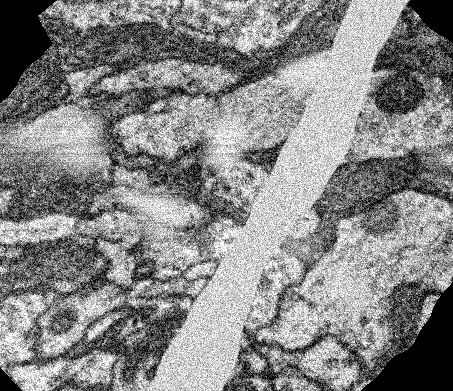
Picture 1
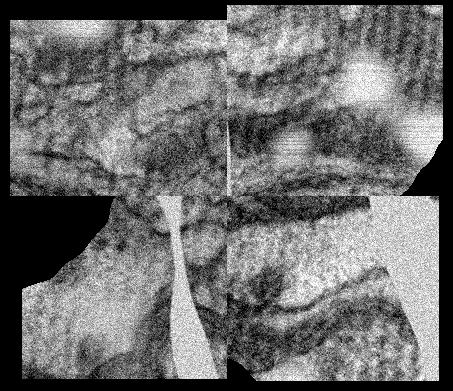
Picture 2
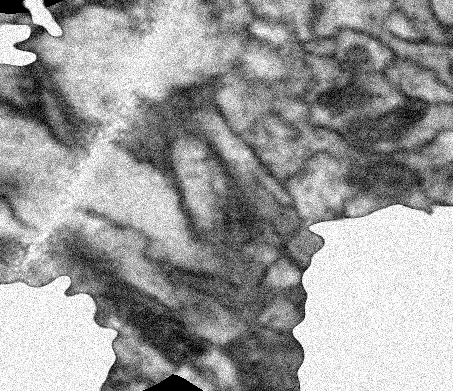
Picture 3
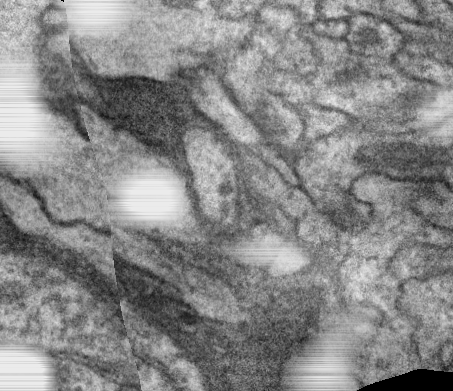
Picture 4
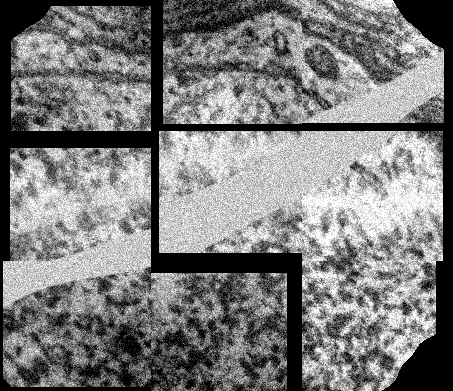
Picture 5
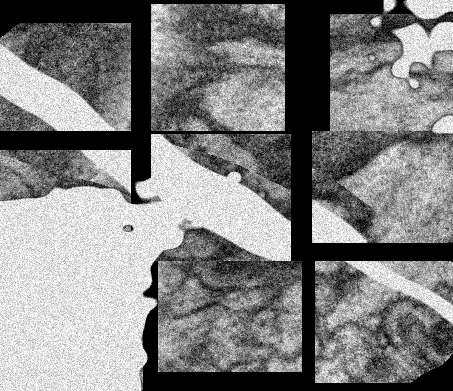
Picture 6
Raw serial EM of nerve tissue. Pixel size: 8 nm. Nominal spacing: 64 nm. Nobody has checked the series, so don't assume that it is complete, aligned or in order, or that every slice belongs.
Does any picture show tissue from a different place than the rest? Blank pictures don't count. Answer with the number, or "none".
5

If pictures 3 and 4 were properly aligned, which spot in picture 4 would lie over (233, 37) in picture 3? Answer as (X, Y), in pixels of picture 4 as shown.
(243, 19)

